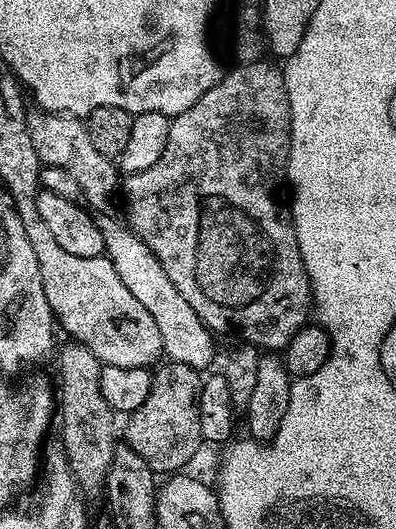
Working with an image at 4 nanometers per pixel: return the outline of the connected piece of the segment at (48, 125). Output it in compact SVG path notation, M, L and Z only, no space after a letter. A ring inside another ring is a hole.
M34 111L26 118L32 147L36 147L36 155L43 166L58 167L73 175L83 189L85 204L94 211L106 211L113 203L114 196L120 193L120 170L113 160L100 155L95 144L89 139L87 126L73 115Z

